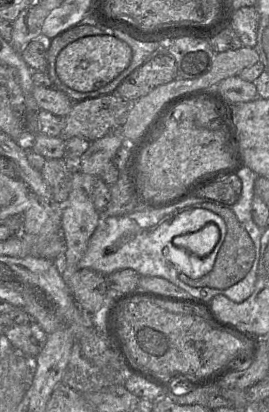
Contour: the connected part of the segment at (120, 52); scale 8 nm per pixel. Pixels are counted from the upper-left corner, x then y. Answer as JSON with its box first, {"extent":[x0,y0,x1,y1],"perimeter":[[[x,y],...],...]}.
{"extent":[56,35,132,92],"perimeter":[[[110,35],[82,37],[65,46],[56,58],[56,74],[76,92],[96,91],[123,72],[130,64],[132,50],[124,41]]]}

